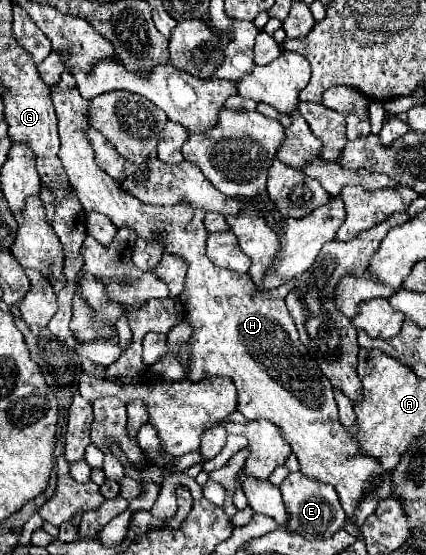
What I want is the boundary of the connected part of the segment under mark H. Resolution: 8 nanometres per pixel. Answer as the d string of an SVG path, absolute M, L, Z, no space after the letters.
M64 71L60 81L52 87L52 101L58 115L58 157L84 209L88 213L104 213L116 227L128 225L146 239L164 233L164 253L174 253L188 263L184 289L188 293L188 305L184 313L194 327L188 341L192 349L188 379L202 381L218 375L230 377L238 387L238 411L248 421L268 419L278 425L284 439L292 445L302 473L314 481L334 485L342 509L348 517L354 517L354 505L362 501L366 485L370 485L378 473L386 471L378 465L378 461L374 461L374 457L368 457L358 449L358 443L344 433L342 425L336 427L338 409L332 385L326 381L318 365L314 365L310 355L306 361L306 349L298 339L294 319L284 303L284 297L296 289L296 279L280 285L278 289L254 293L250 279L244 279L242 273L218 269L206 255L208 231L204 227L202 209L192 209L188 203L168 207L145 204L130 193L122 193L122 189L118 189L118 181L96 165L94 149L86 137L86 129L90 127L86 121L90 101L82 99L78 85L68 71Z

